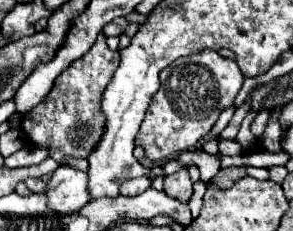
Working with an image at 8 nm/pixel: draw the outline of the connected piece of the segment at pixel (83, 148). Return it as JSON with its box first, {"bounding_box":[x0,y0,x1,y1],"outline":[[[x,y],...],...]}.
{"bounding_box":[23,34,119,164],"outline":[[[99,34],[93,48],[79,60],[71,62],[71,66],[55,78],[55,84],[45,100],[25,114],[23,134],[33,144],[49,148],[51,158],[61,164],[65,158],[87,158],[87,152],[95,148],[99,136],[103,134],[103,114],[99,112],[99,102],[117,66],[119,52],[111,52],[105,44],[105,34]]]}

